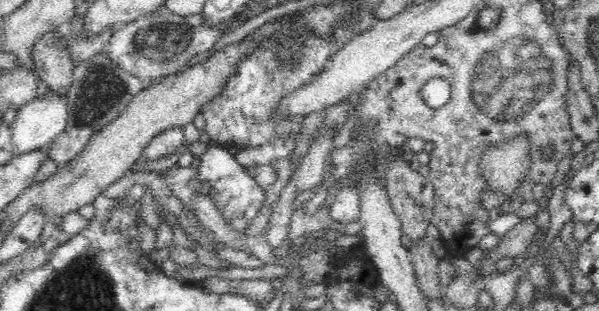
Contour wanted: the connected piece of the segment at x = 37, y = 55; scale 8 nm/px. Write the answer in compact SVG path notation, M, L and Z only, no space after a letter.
M54 31L43 34L33 48L31 58L39 80L46 83L52 94L67 96L75 69L69 41L64 35Z

